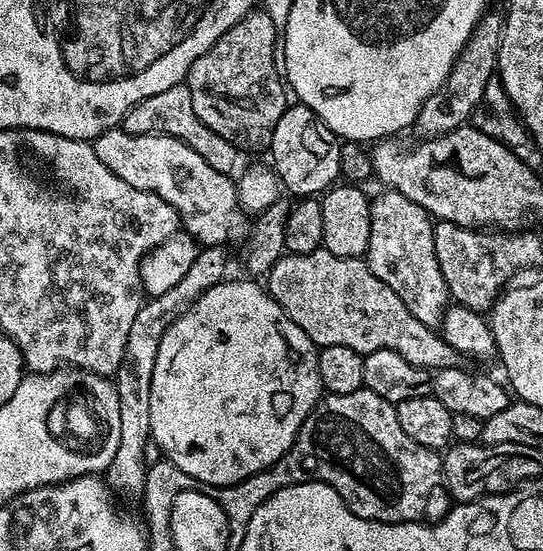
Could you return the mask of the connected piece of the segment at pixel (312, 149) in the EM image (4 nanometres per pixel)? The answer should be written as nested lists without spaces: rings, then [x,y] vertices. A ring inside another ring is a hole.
[[[290,104],[275,123],[268,152],[273,153],[271,168],[280,184],[290,189],[294,198],[311,197],[326,192],[341,177],[342,142],[307,106]]]

